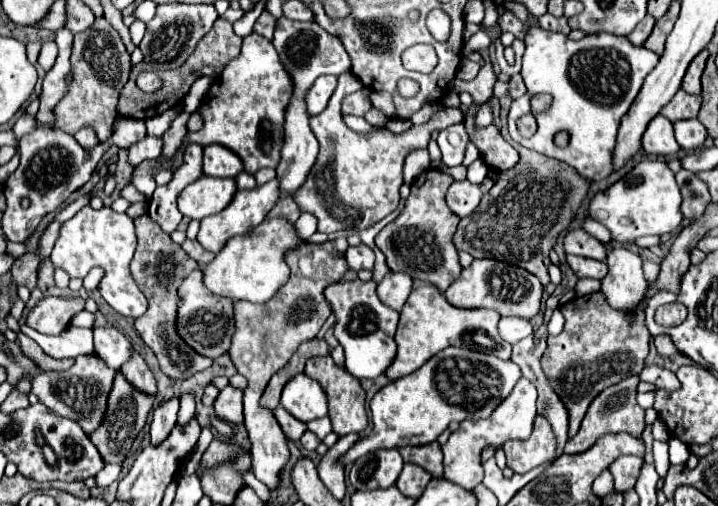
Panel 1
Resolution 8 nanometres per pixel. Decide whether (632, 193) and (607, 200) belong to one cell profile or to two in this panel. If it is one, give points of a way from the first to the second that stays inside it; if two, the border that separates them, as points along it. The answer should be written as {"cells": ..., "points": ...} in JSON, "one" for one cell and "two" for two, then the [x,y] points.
{"cells":"one","points":[[619,200]]}

